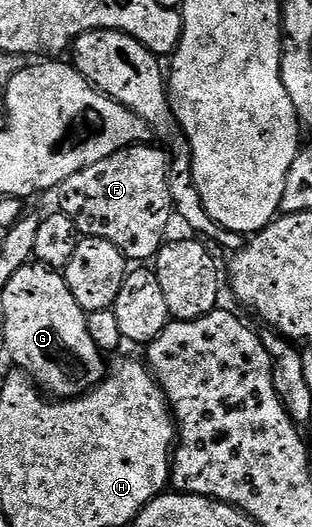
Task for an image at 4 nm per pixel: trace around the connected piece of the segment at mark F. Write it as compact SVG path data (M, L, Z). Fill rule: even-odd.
M158 145L126 146L121 152L113 152L113 156L105 156L105 160L97 160L97 164L89 164L89 168L77 172L77 176L69 176L69 180L63 182L62 213L70 216L80 235L109 240L132 263L146 263L143 262L146 258L147 261L154 259L159 253L168 237L167 225L170 224L171 218L173 219L168 173L168 155Z

